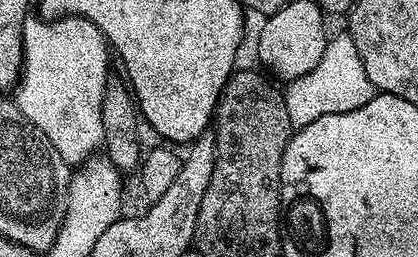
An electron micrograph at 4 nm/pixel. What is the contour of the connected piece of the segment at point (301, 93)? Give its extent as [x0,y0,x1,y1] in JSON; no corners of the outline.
[283,36,375,126]

